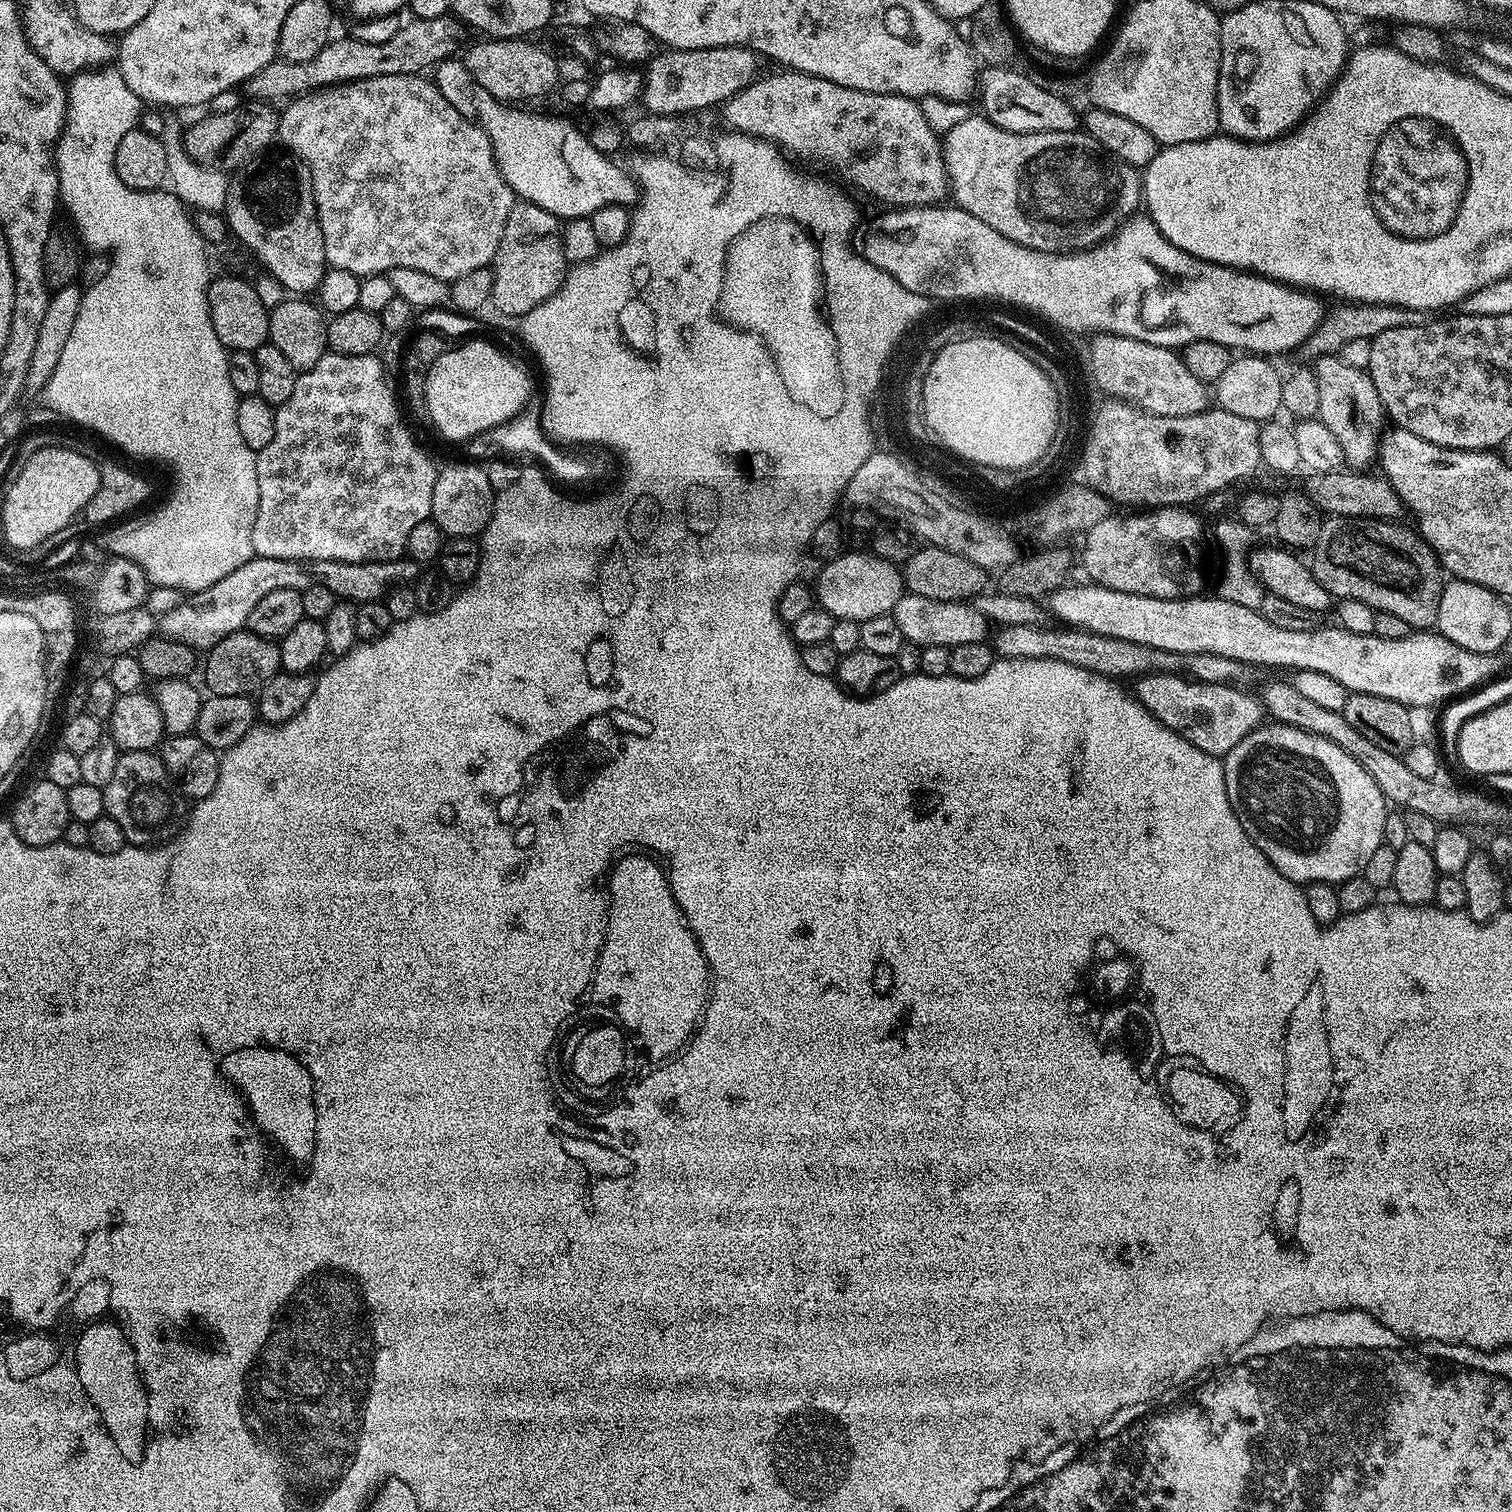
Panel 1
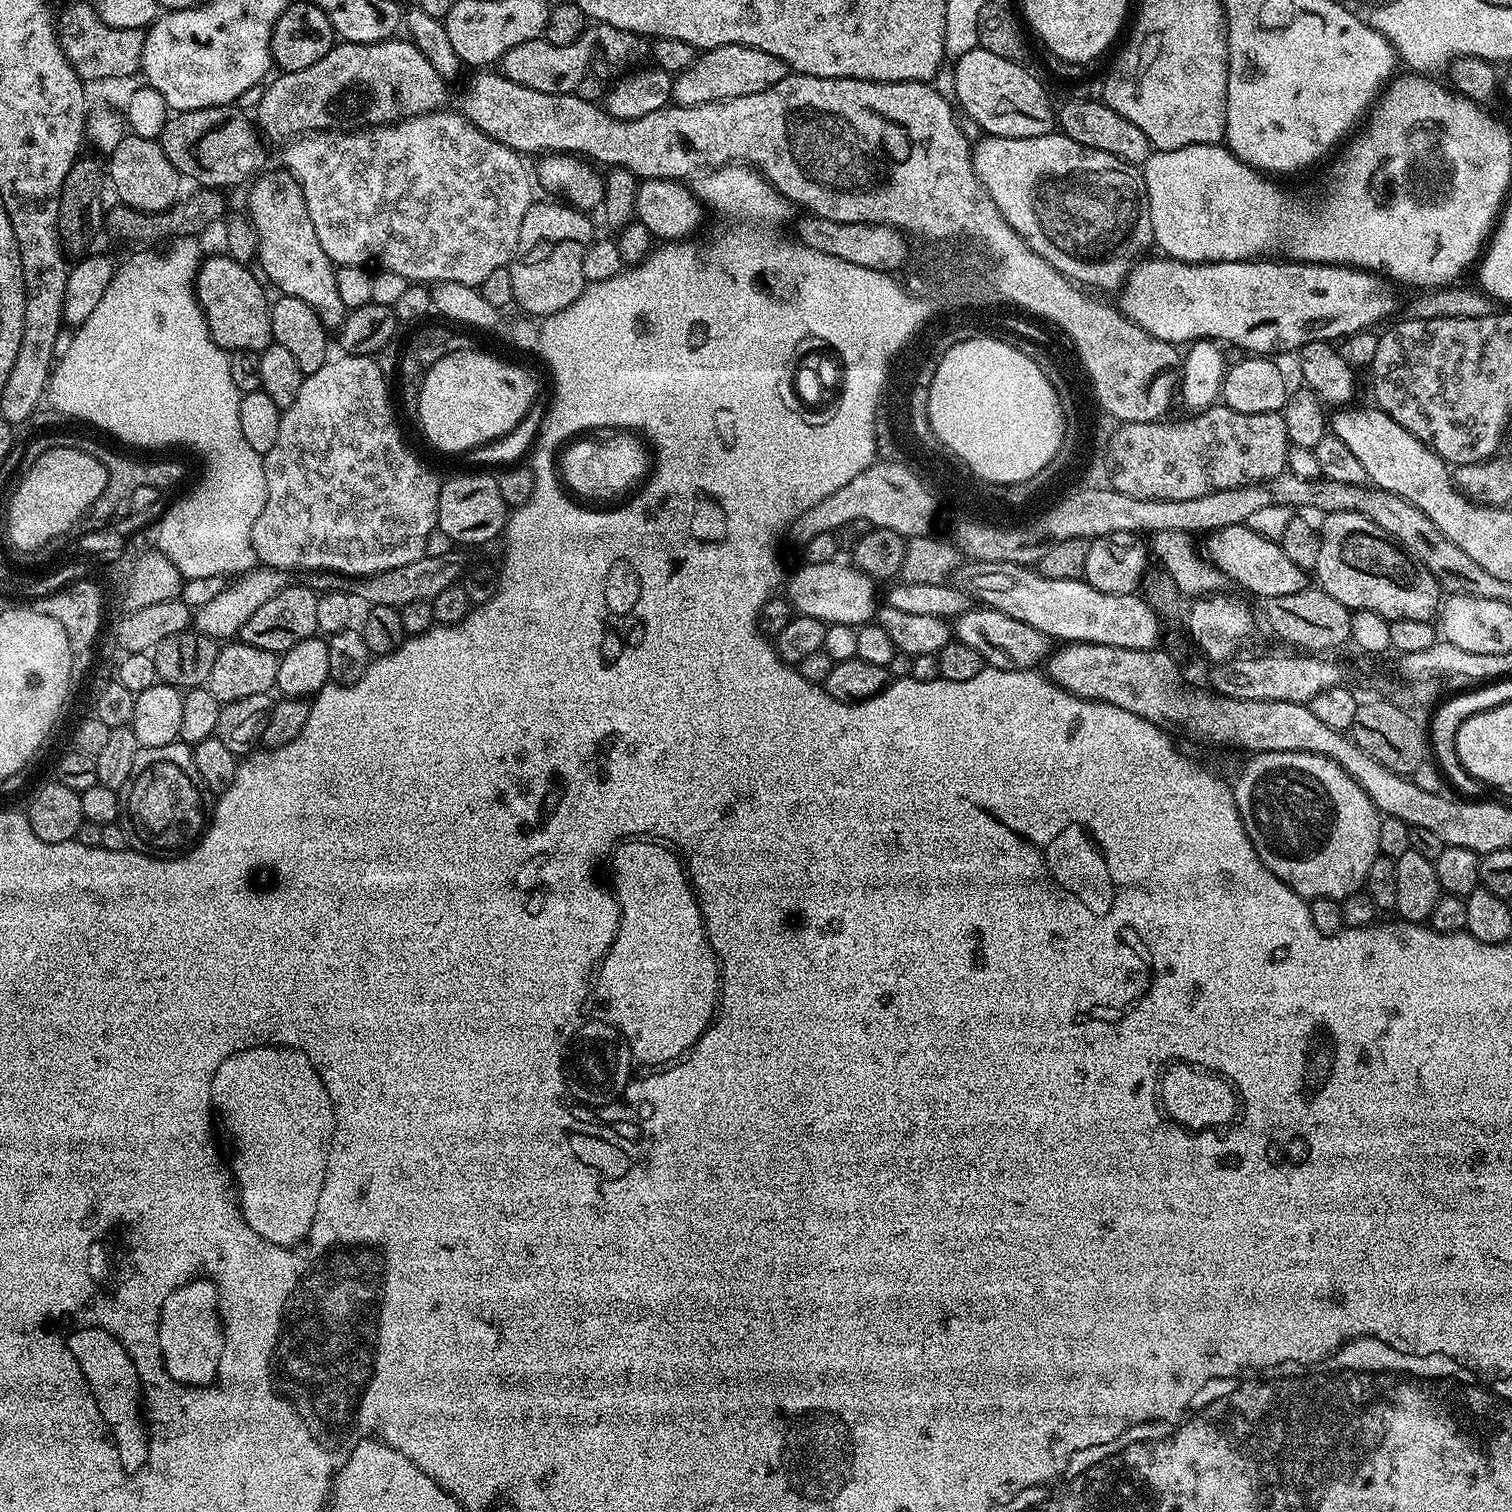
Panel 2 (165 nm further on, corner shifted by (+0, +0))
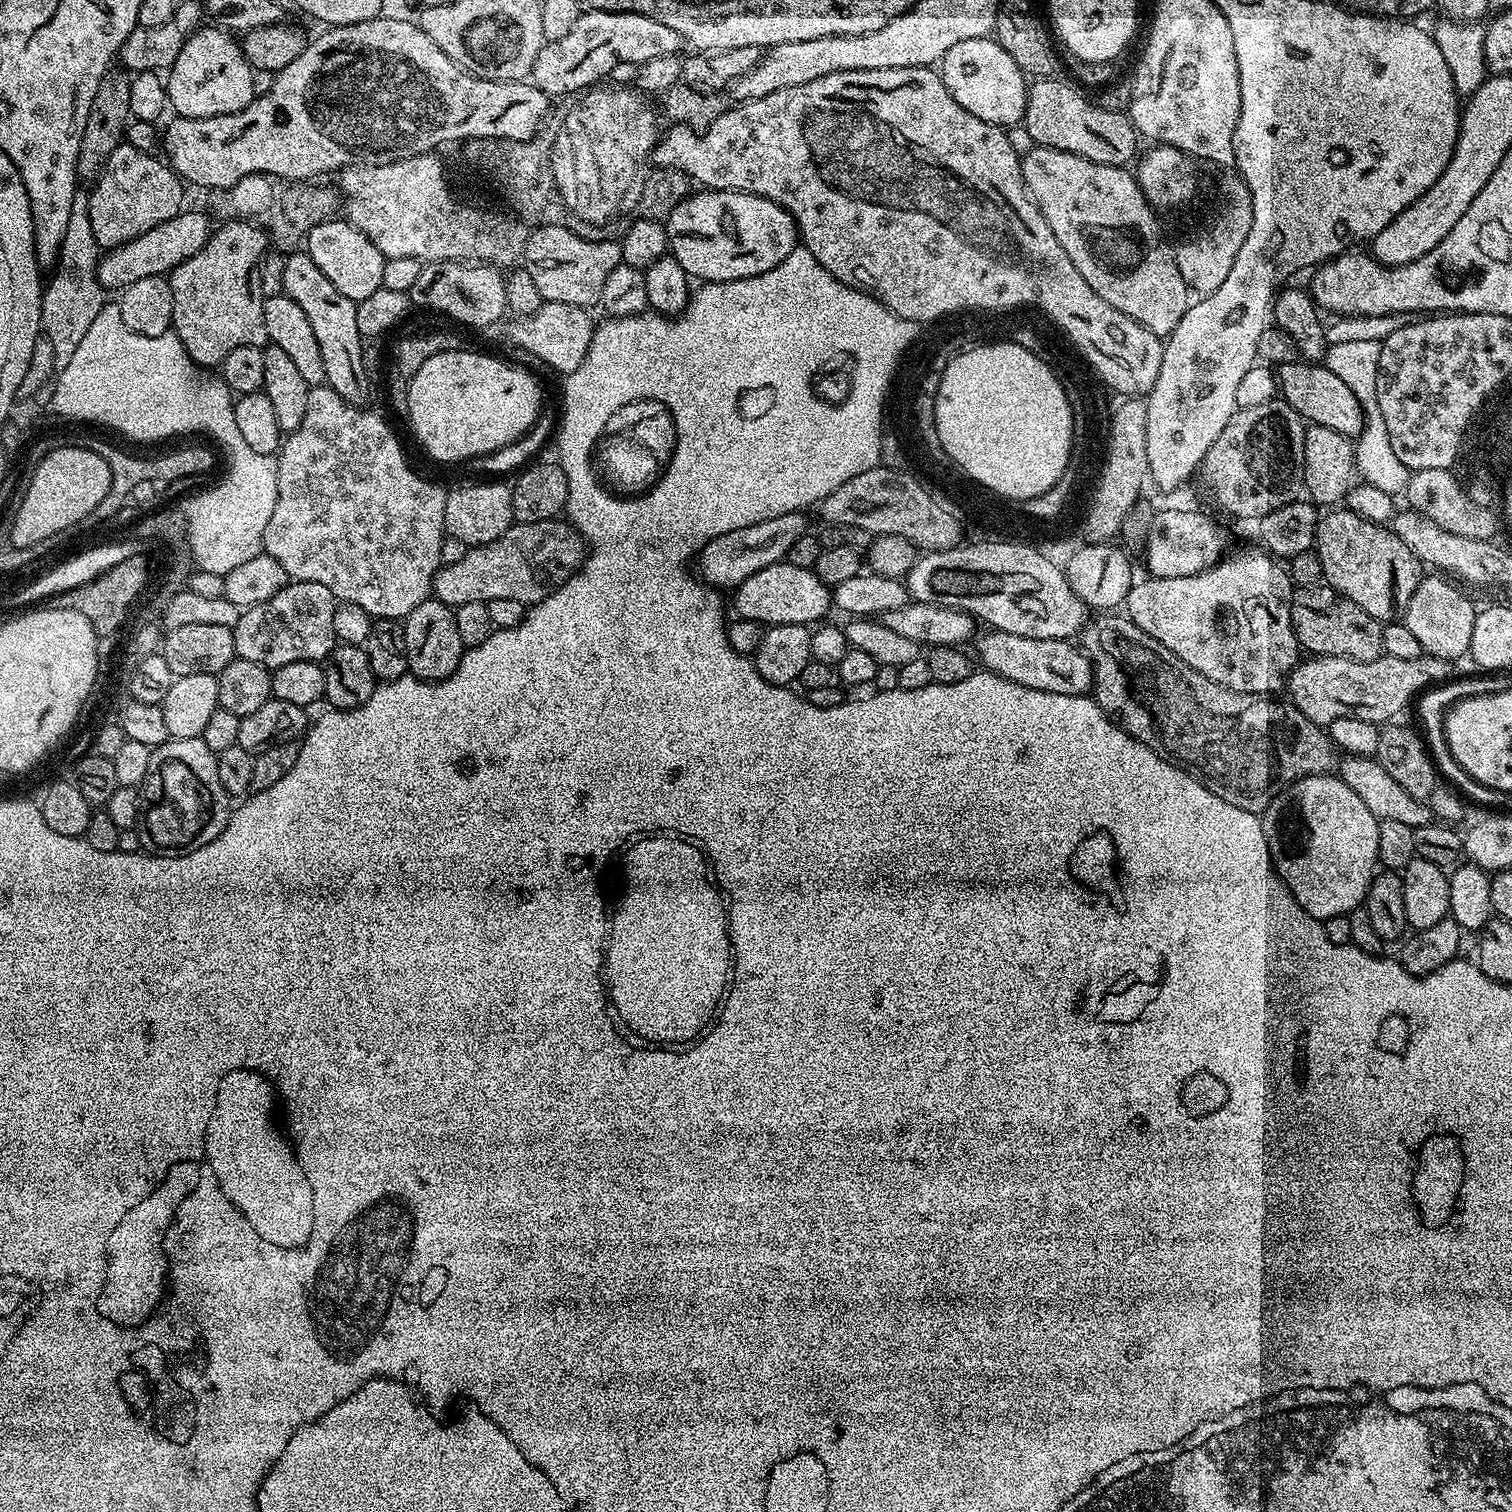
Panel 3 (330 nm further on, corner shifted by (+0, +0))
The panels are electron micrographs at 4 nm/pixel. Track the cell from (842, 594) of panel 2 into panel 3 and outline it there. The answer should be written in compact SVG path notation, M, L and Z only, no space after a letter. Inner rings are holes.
M787 562L771 564L758 574L750 574L731 593L732 604L736 607L735 615L742 620L753 620L762 626L774 624L807 624L815 625L823 621L824 616L833 607L829 585L816 577L815 571Z

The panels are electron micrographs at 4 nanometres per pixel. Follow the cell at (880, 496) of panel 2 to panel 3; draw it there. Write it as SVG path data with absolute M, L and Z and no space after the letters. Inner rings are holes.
M800 510L778 514L778 518L766 518L766 522L742 526L742 530L730 530L709 540L707 546L698 553L699 579L717 590L735 590L742 582L746 582L746 578L750 578L750 574L758 574L758 570L766 566L781 563L787 557L790 546L794 546L798 538L809 535L808 520L804 516L807 515Z

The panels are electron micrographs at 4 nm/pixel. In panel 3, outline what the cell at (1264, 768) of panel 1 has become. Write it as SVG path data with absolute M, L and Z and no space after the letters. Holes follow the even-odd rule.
M1321 774L1293 780L1272 797L1260 821L1266 834L1272 865L1306 914L1323 922L1335 916L1347 916L1363 905L1372 878L1378 871L1380 821L1374 814L1370 814L1366 802L1362 802L1362 798L1358 798L1358 794L1354 794L1354 790L1350 790L1350 786L1346 786L1339 775Z

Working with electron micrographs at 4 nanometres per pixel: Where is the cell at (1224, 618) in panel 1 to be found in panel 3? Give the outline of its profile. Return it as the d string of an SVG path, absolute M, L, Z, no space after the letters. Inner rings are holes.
M984 538L937 552L925 551L908 571L909 597L921 604L962 610L998 632L1051 640L1075 637L1089 619L1090 609L1074 594L1065 569L1031 543L998 543Z

